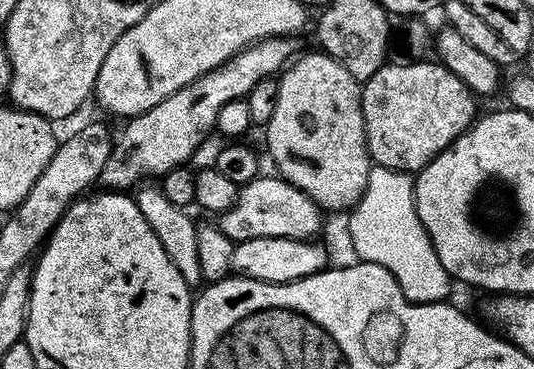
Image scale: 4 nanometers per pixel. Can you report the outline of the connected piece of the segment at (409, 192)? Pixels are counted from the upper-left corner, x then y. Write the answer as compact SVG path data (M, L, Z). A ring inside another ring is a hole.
M370 166L369 180L361 199L348 214L349 241L360 262L383 265L392 273L400 291L412 303L444 302L453 281L434 249L421 219L418 217L415 179L412 174Z

